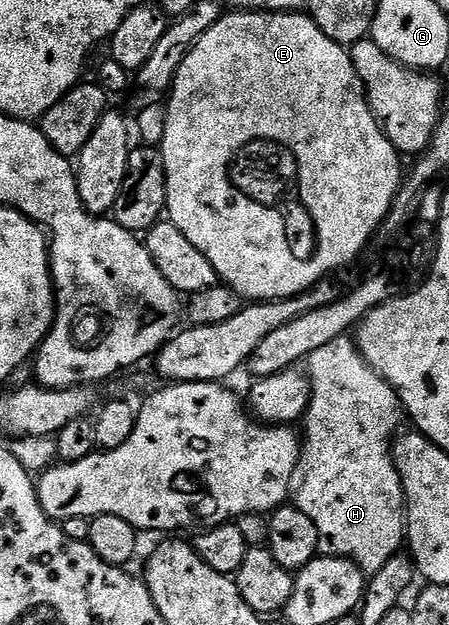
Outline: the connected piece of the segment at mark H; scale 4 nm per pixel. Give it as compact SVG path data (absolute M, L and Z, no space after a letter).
M350 336L316 348L316 352L305 359L304 373L310 380L310 407L304 415L306 435L303 433L300 438L302 456L296 505L316 524L319 555L346 558L373 576L403 549L406 536L406 497L392 453L392 443L400 430L398 425L402 418L404 422L402 402L398 392L366 363Z

